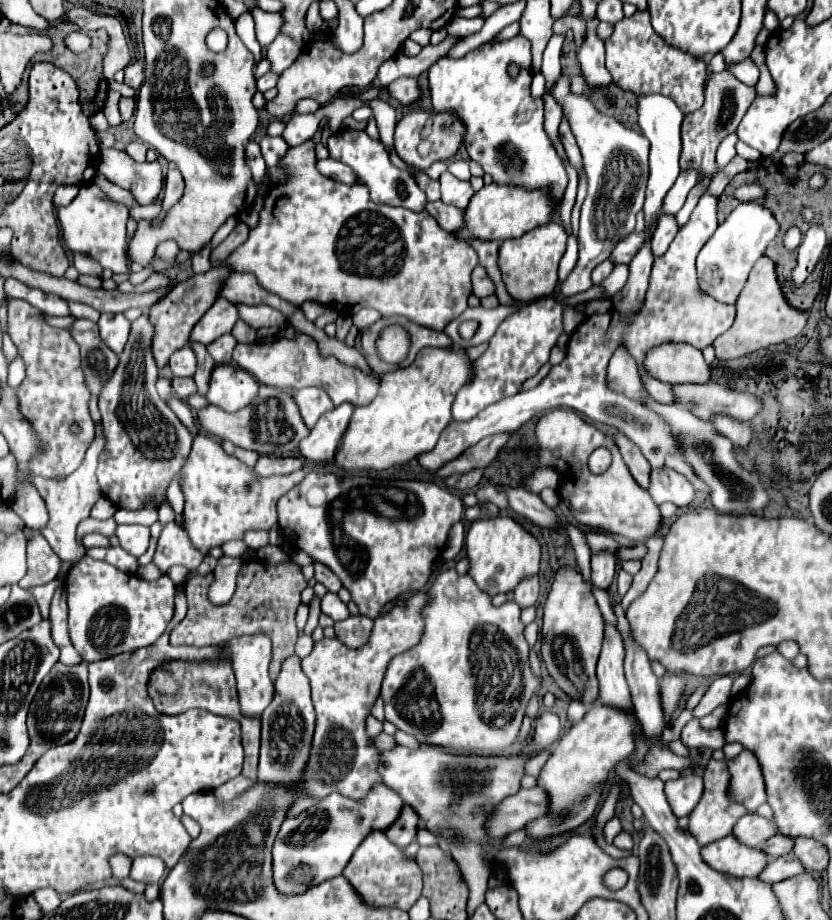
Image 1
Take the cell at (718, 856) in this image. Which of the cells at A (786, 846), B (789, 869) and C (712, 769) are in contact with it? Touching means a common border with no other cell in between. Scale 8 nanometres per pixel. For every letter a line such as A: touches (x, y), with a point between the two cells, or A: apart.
A: touches (765, 852)
B: touches (764, 867)
C: touches (716, 841)

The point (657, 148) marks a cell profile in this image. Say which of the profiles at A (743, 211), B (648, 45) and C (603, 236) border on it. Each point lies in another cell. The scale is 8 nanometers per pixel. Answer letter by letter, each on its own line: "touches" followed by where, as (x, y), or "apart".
A: apart
B: touches (667, 97)
C: touches (648, 167)

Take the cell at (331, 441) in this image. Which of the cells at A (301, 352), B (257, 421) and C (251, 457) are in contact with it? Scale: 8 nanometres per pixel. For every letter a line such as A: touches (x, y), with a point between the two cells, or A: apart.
A: touches (346, 401)
B: touches (302, 439)
C: apart

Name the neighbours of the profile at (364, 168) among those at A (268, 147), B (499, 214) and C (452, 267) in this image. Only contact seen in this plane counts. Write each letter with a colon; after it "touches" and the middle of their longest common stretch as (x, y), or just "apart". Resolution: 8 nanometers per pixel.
A: apart
B: apart
C: touches (387, 204)

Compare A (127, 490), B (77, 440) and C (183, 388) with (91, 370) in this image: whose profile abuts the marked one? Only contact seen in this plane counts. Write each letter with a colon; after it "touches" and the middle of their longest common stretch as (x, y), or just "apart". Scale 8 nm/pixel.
A: touches (108, 376)
B: touches (80, 361)
C: apart

